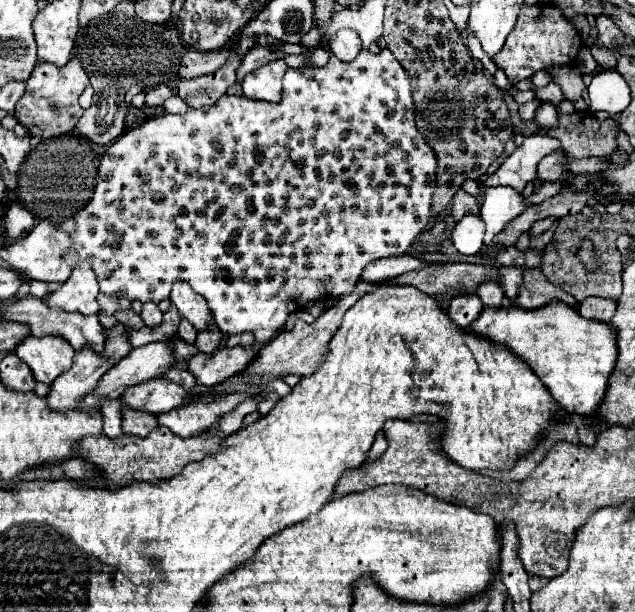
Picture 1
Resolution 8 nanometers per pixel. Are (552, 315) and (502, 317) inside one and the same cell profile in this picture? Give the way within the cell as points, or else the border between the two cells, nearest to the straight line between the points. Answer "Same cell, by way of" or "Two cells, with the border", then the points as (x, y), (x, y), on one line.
Same cell, by way of (504, 319)

